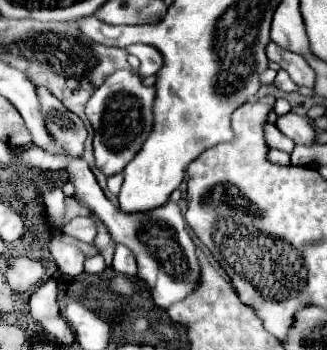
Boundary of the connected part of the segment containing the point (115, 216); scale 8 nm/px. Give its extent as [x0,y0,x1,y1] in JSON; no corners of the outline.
[67,159,199,309]

